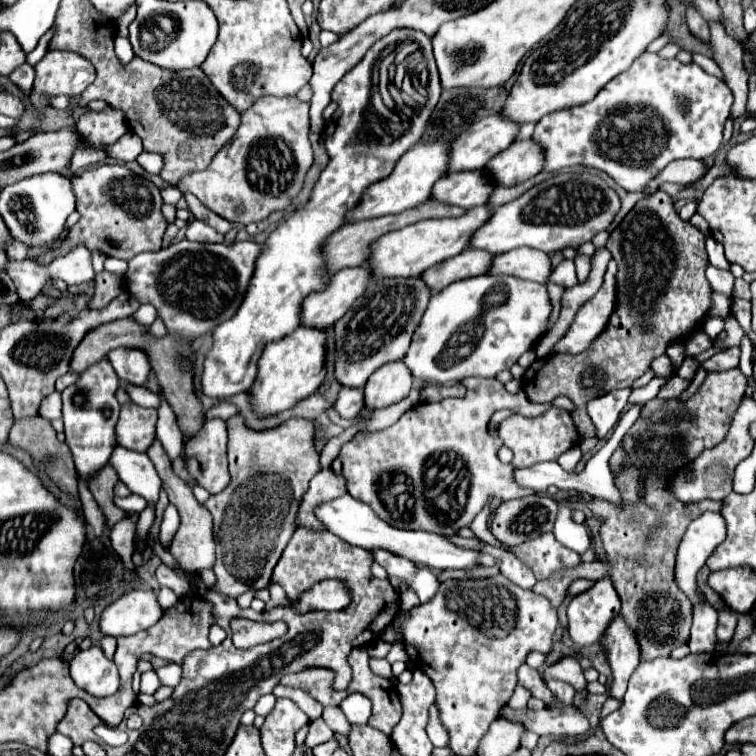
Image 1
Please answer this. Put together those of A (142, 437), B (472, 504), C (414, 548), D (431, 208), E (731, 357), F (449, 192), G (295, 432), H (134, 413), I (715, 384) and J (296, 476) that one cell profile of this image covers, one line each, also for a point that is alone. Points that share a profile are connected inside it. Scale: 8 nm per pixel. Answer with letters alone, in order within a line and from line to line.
A H
B
C
D
E
F
G J
I

